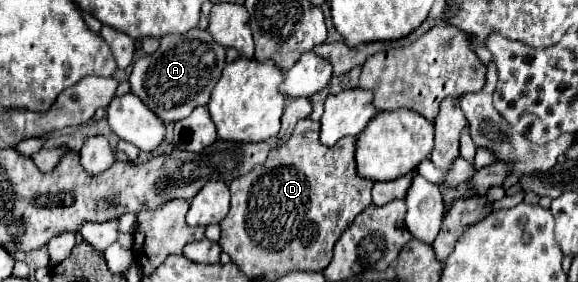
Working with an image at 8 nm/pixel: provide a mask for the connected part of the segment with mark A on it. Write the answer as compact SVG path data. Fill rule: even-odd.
M191 29L183 35L165 35L159 49L141 57L129 77L131 93L137 95L165 125L185 119L197 105L207 105L213 87L225 67L225 47L215 43L209 31Z

